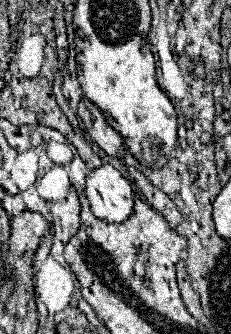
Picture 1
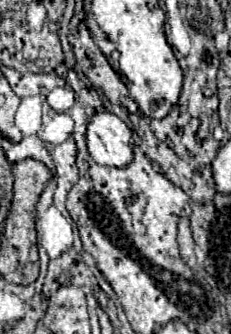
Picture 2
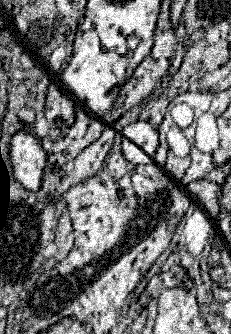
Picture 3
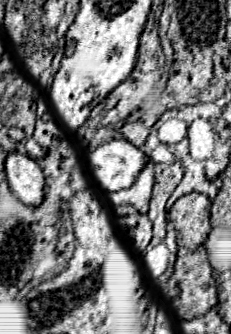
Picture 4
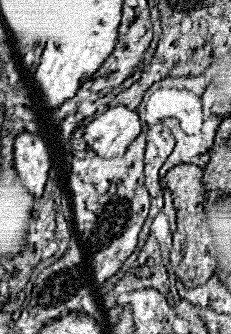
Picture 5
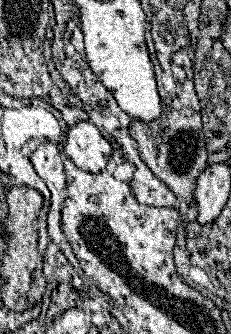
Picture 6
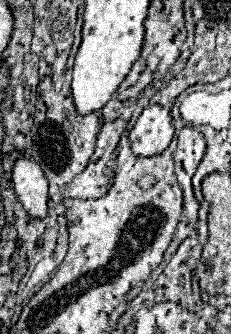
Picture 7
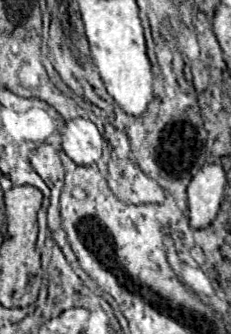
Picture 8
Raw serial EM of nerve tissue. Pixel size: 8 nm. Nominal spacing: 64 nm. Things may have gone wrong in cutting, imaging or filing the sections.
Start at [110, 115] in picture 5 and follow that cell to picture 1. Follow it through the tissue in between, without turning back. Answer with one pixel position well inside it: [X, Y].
[112, 197]

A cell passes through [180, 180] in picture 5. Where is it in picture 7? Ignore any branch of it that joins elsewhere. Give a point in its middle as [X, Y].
[219, 268]

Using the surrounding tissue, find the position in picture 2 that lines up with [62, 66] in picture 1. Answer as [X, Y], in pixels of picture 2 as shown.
[69, 15]

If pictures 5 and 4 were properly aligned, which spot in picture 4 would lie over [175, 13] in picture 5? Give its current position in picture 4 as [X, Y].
[189, 45]

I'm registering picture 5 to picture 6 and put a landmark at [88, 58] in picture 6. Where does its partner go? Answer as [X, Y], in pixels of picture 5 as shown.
[113, 42]

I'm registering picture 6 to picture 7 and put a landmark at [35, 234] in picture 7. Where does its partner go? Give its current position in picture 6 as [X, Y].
[205, 242]

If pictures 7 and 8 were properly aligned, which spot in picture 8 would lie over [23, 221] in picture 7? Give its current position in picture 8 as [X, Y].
[217, 230]

